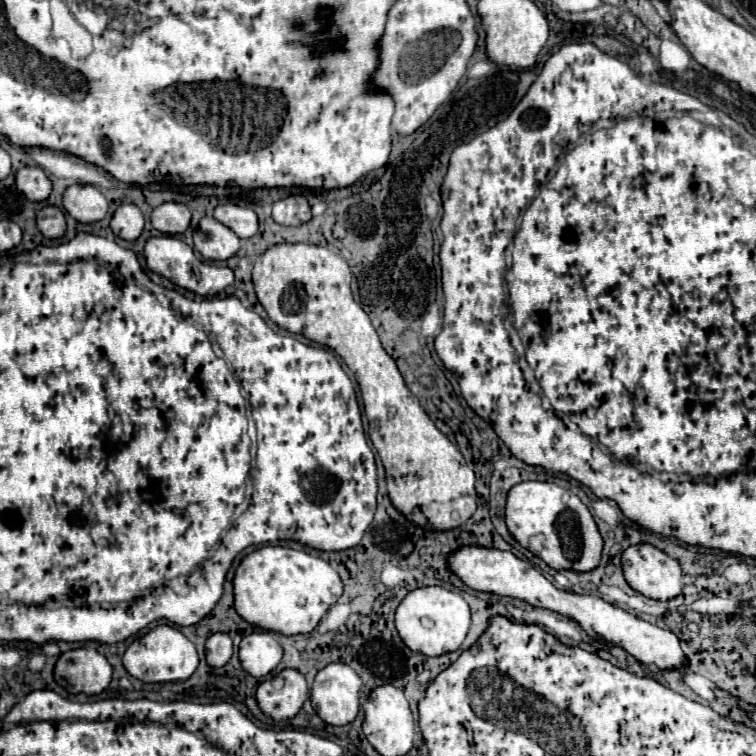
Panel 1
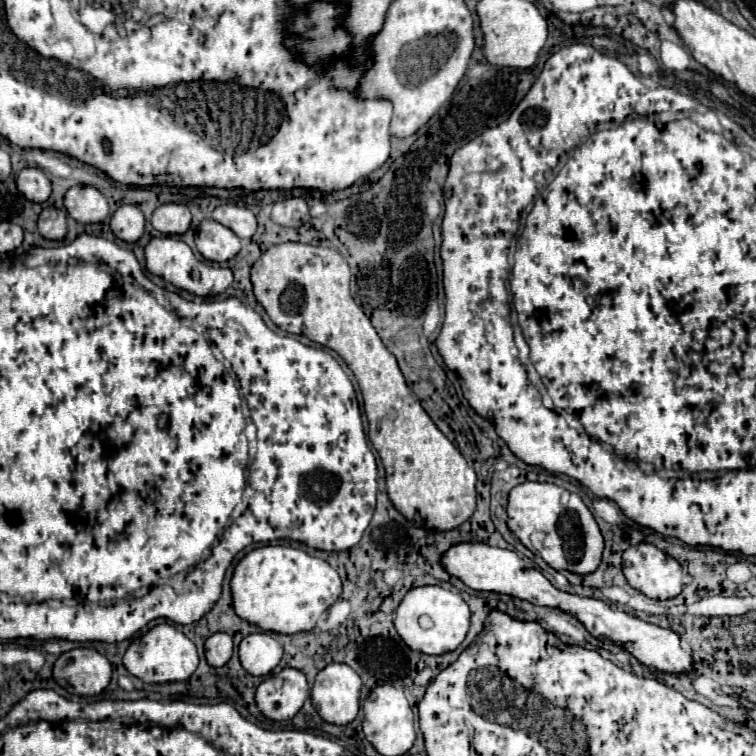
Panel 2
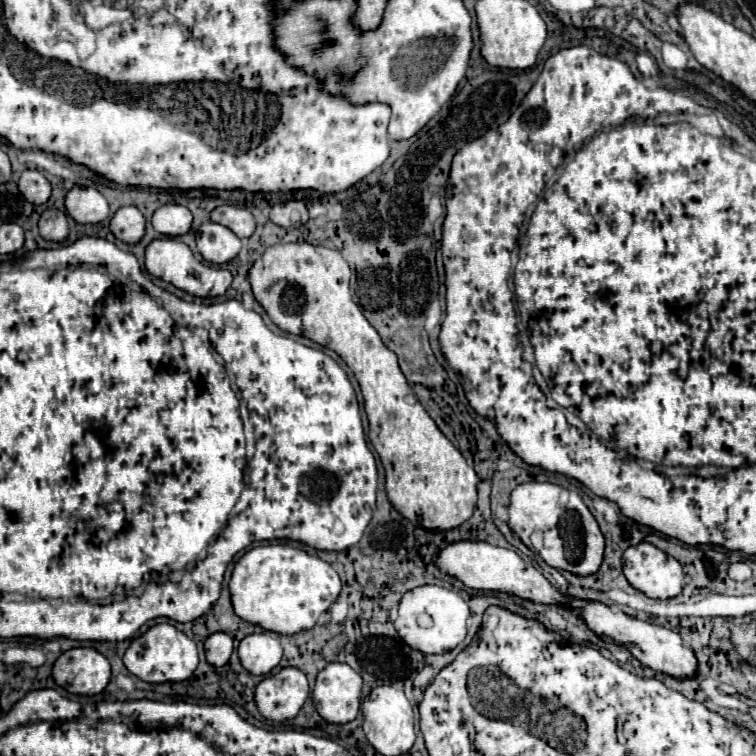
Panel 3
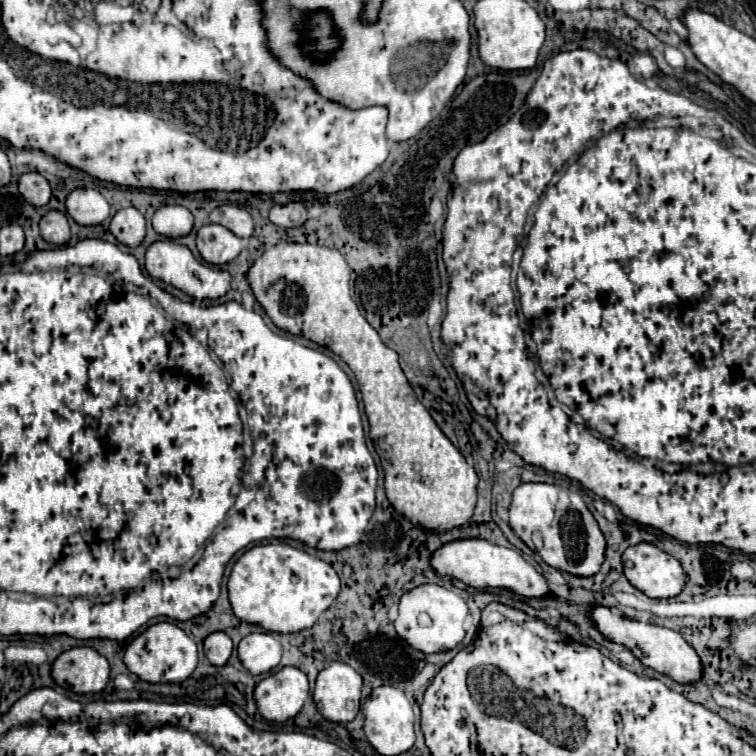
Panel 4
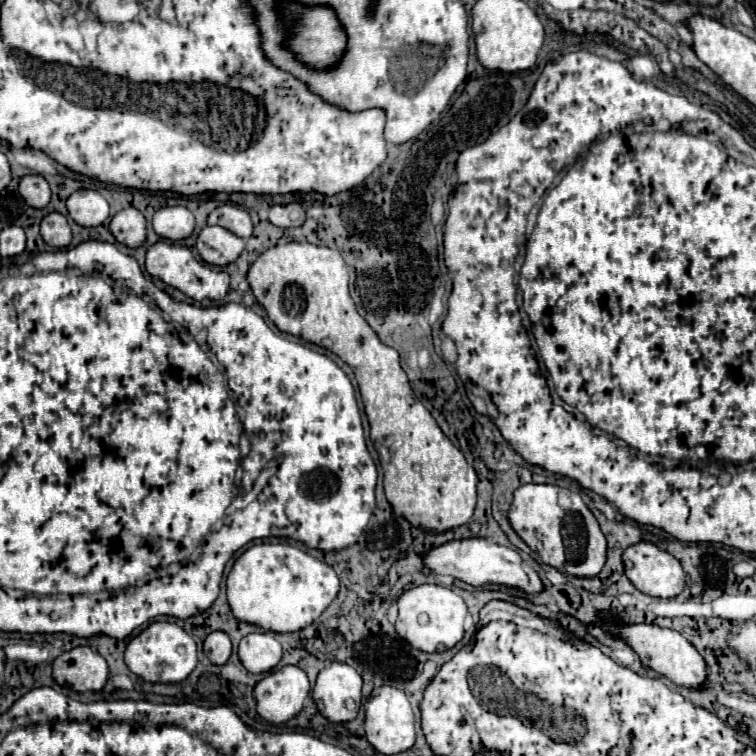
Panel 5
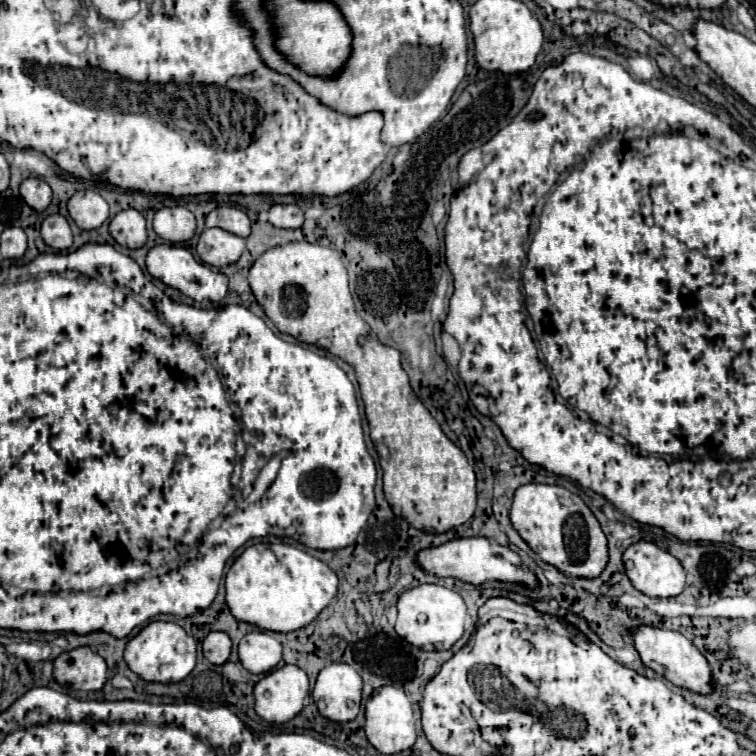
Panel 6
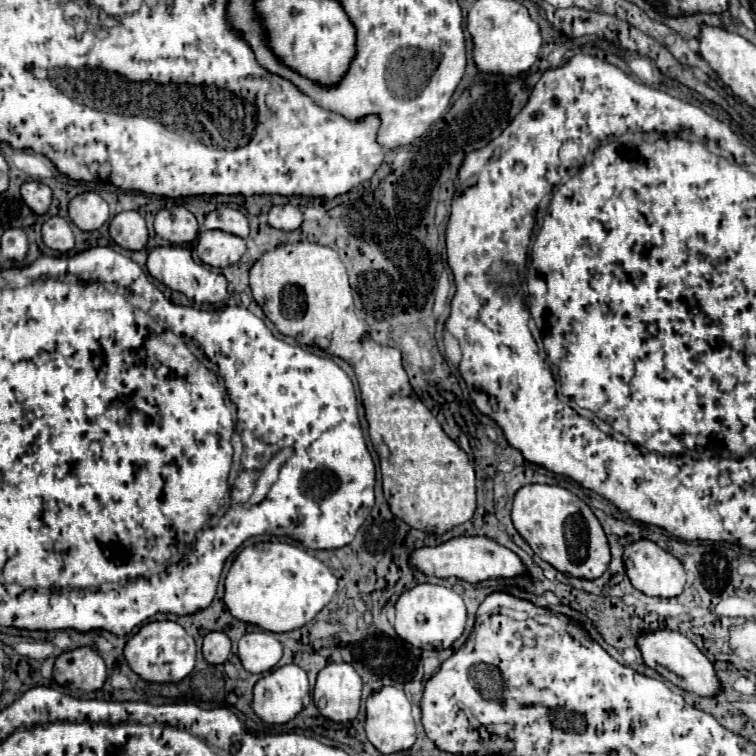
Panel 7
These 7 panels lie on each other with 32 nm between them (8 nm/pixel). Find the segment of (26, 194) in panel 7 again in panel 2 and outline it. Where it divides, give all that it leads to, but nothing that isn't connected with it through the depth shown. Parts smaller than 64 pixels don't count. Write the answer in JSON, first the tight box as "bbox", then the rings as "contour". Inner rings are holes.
{"bbox":[16,168,52,204],"contour":[[[24,168],[16,178],[16,186],[26,196],[26,200],[38,202],[38,204],[46,202],[52,192],[50,180],[40,168]]]}

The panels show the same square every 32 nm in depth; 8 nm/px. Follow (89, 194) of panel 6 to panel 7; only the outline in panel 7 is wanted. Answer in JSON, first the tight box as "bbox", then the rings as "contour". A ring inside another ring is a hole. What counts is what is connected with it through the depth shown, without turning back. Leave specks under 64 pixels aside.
{"bbox":[70,192,108,230],"contour":[[[84,192],[72,198],[70,206],[70,220],[80,230],[98,230],[108,220],[108,204],[96,192]]]}

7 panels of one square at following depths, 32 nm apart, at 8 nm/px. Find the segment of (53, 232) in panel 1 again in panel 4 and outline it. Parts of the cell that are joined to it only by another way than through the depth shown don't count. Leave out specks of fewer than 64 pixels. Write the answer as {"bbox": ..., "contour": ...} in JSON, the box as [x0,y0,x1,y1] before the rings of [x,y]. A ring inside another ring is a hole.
{"bbox":[40,210,70,246],"contour":[[[50,210],[42,220],[40,220],[40,234],[48,244],[54,246],[64,246],[70,240],[70,226],[68,220],[62,212]]]}

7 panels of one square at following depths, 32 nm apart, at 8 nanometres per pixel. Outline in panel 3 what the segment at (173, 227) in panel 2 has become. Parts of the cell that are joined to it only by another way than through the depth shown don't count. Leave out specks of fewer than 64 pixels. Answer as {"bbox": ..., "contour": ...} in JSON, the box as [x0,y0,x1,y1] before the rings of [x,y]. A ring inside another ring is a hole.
{"bbox":[152,204,192,236],"contour":[[[166,204],[154,212],[152,226],[164,236],[182,236],[192,228],[192,214],[186,206]]]}

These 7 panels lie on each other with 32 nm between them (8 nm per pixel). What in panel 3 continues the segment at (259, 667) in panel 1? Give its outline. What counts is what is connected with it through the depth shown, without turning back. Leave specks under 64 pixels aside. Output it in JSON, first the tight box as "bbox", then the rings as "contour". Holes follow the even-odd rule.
{"bbox":[238,632,282,676],"contour":[[[270,632],[250,634],[240,642],[238,656],[242,666],[250,674],[260,676],[260,674],[268,674],[272,668],[280,664],[282,646],[274,636],[270,636]]]}

